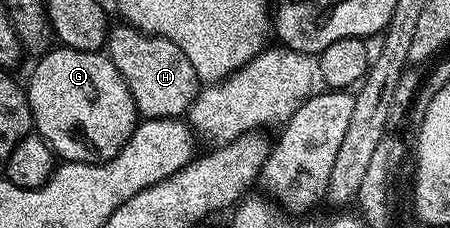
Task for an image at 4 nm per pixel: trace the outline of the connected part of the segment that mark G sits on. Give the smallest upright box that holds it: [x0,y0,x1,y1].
[26,46,138,164]

